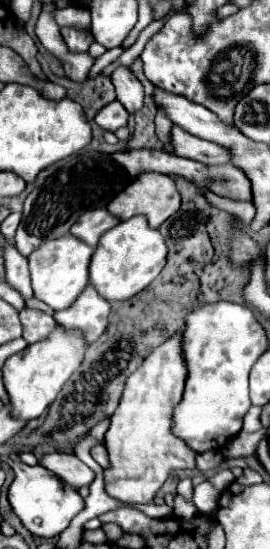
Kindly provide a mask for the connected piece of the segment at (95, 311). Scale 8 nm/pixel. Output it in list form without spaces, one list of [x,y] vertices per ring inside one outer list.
[[[86,286],[70,308],[54,312],[54,320],[64,330],[78,330],[84,336],[84,342],[92,344],[106,330],[108,314],[110,304],[94,290],[94,286]]]

